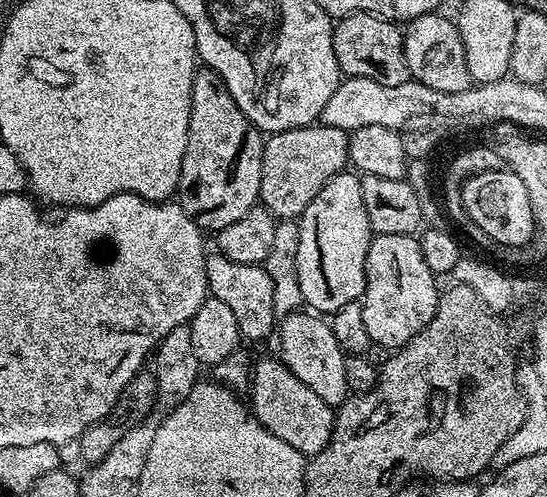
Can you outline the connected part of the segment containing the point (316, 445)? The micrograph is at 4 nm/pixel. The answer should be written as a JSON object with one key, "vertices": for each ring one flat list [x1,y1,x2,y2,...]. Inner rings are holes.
{"vertices":[[272,358,258,363,256,361,251,372,249,404,254,418,301,454,313,457,330,442,335,417,334,407,327,405,325,400,303,384,280,359]]}

